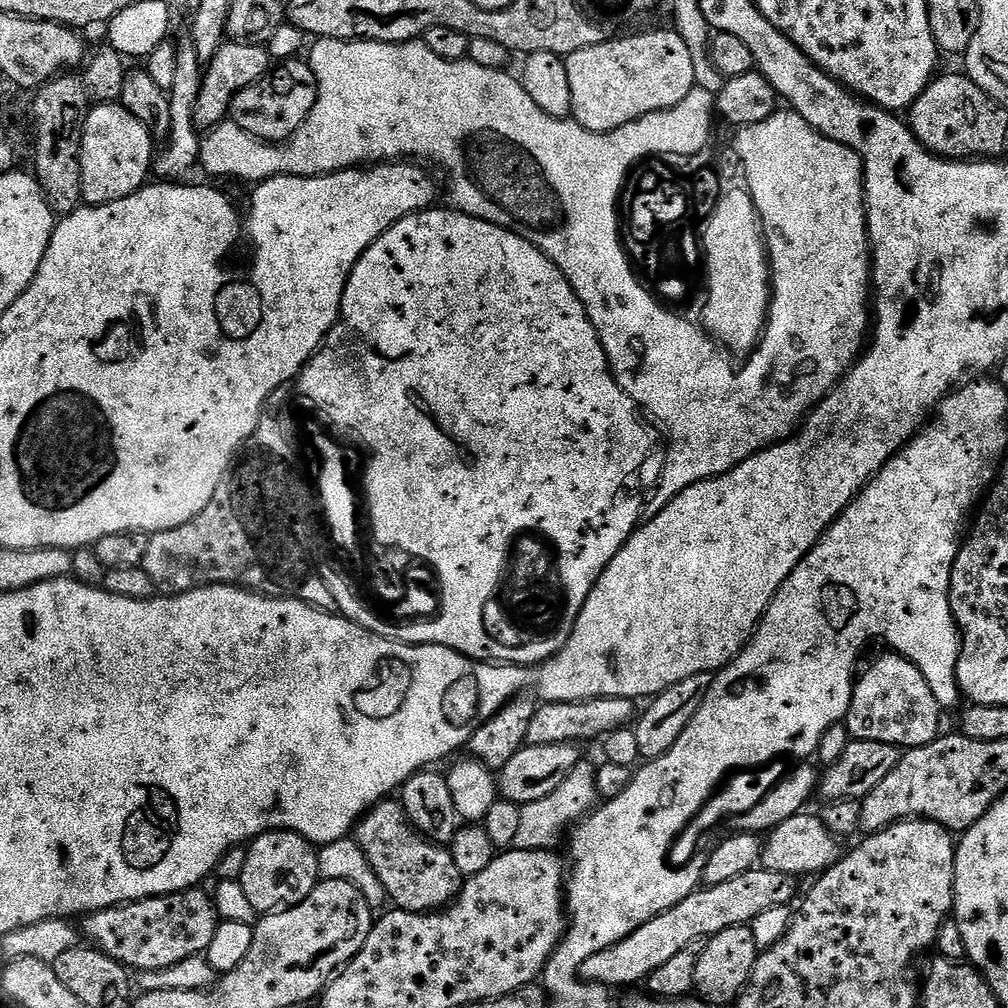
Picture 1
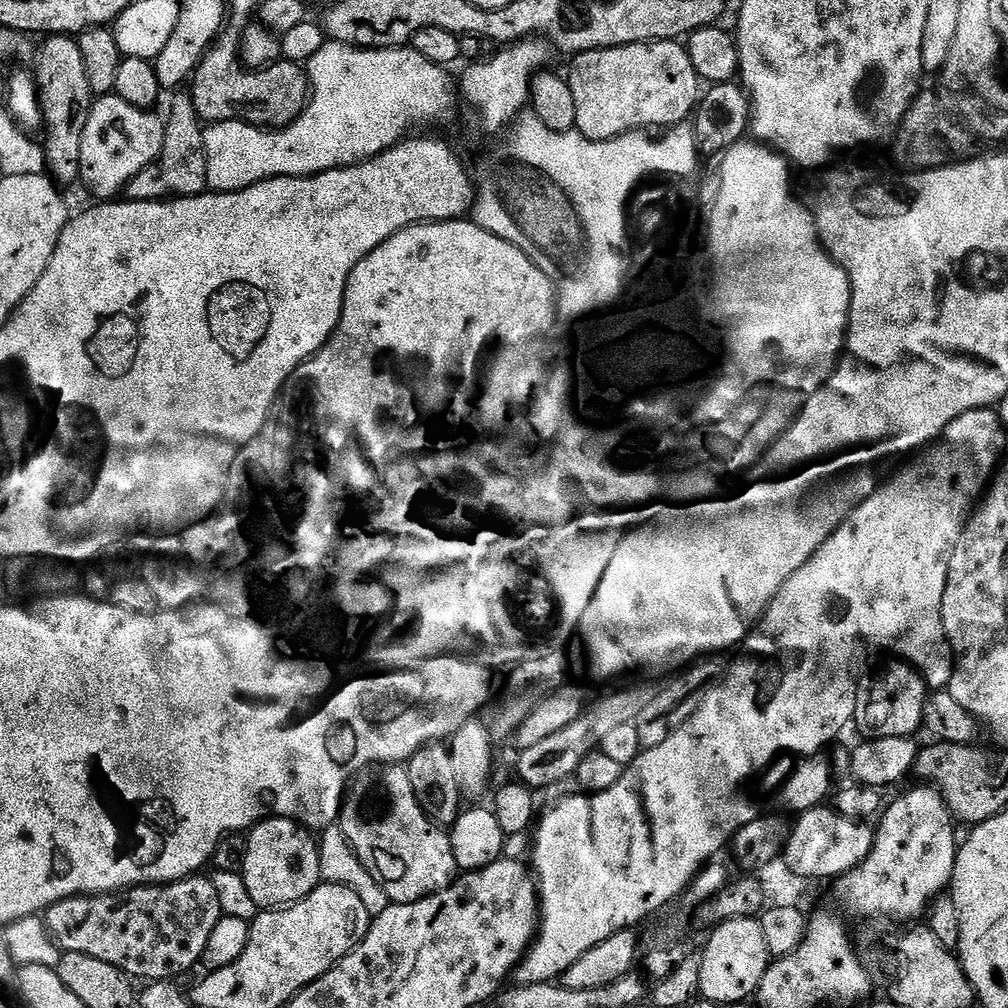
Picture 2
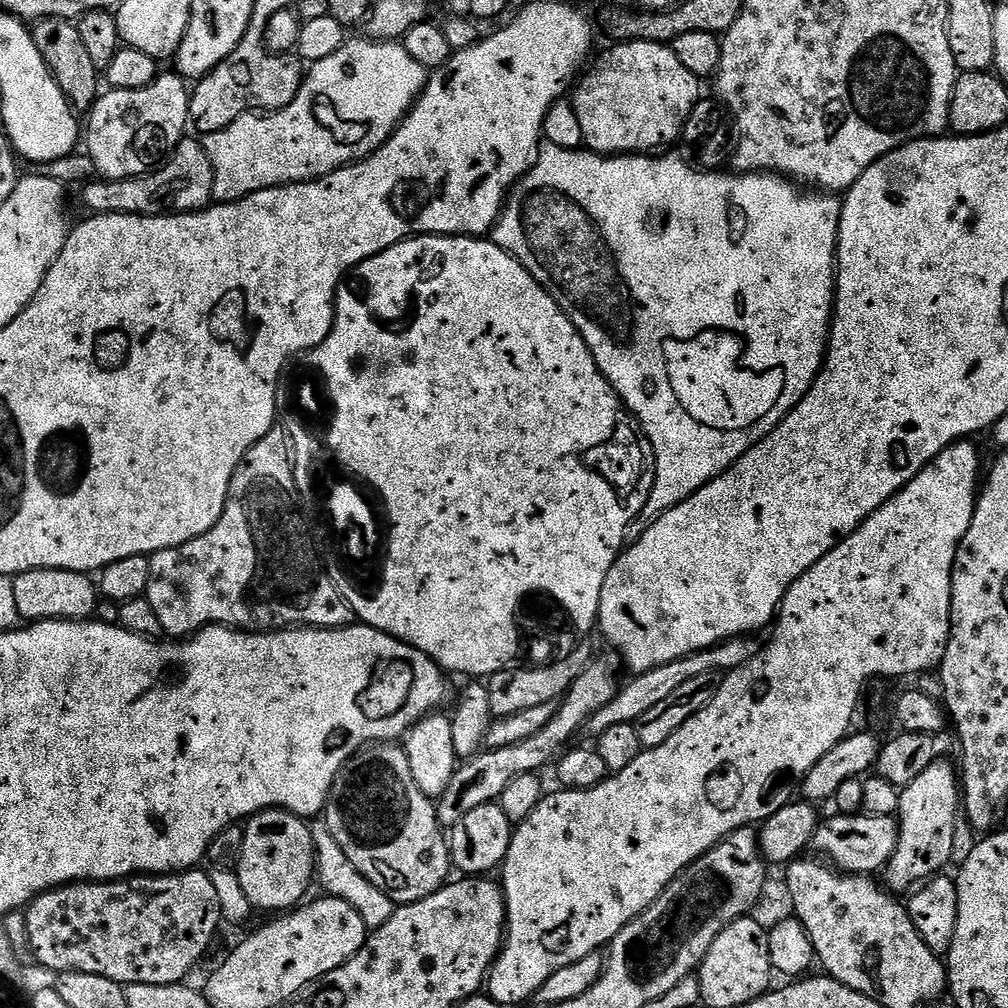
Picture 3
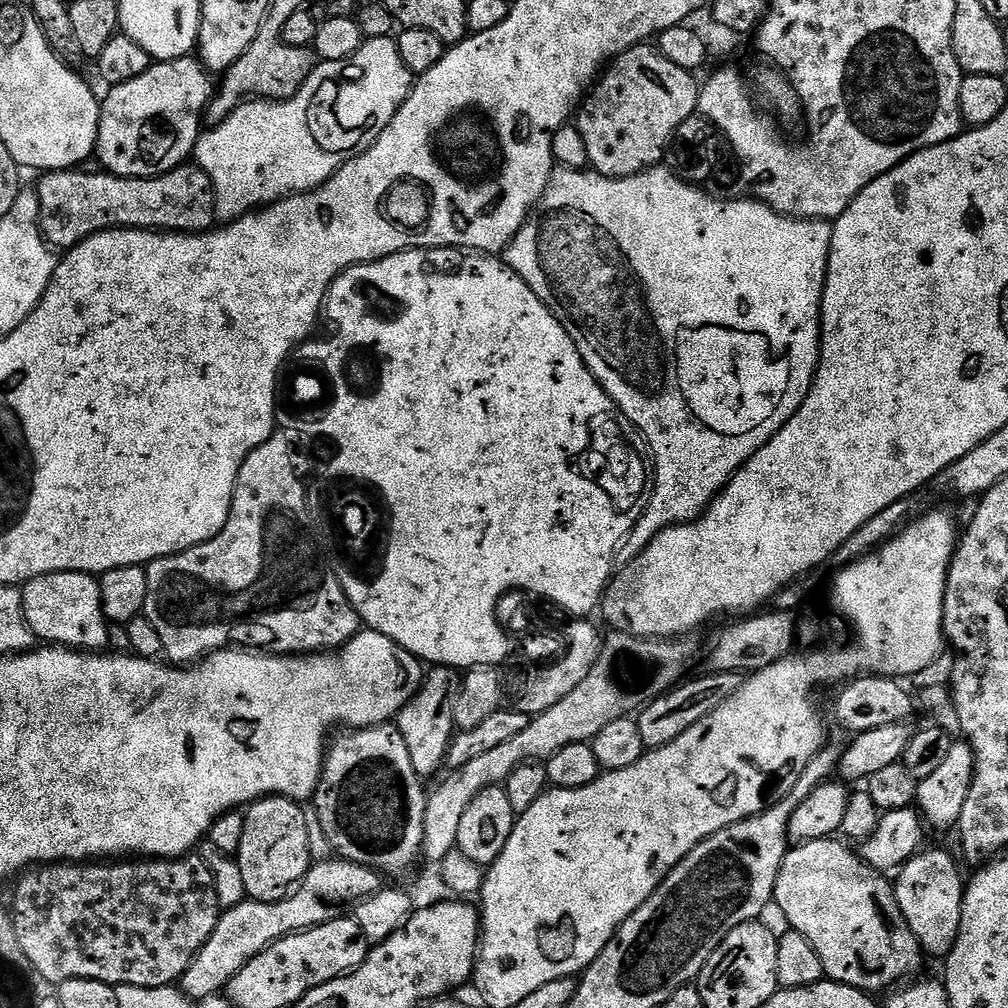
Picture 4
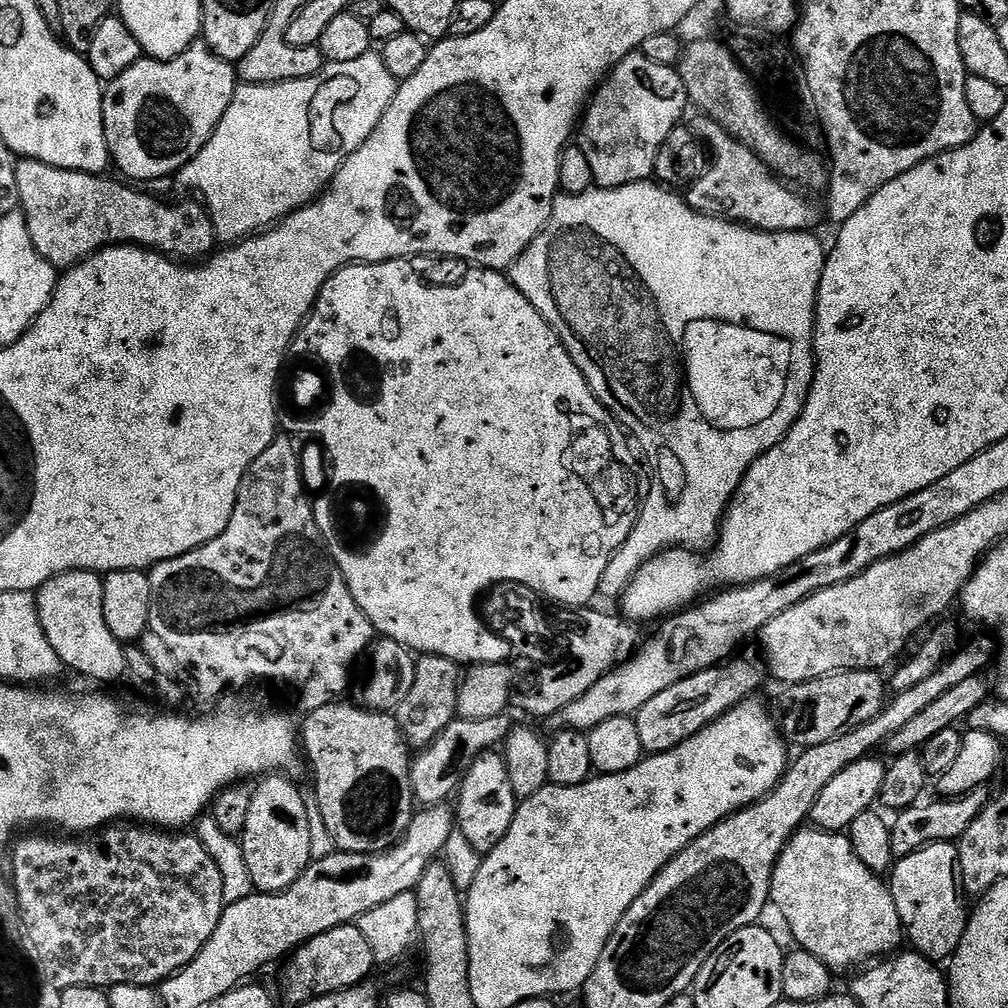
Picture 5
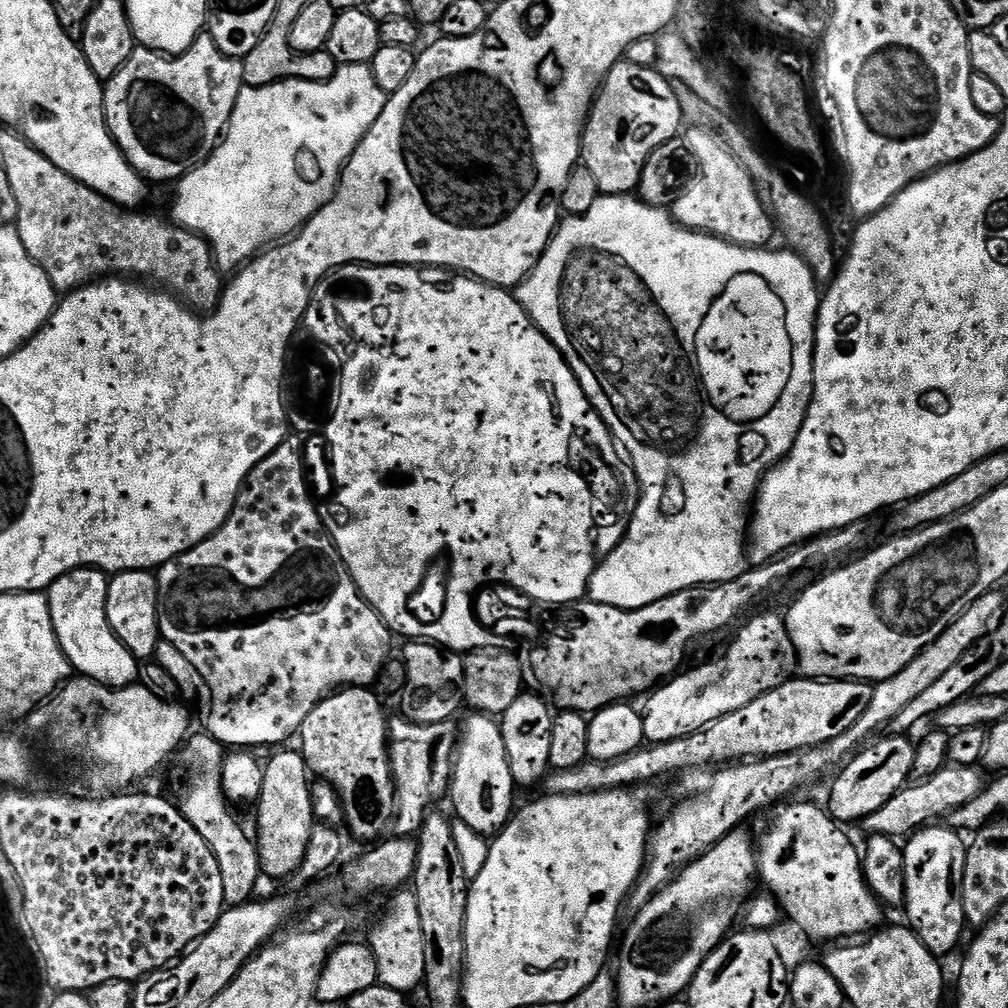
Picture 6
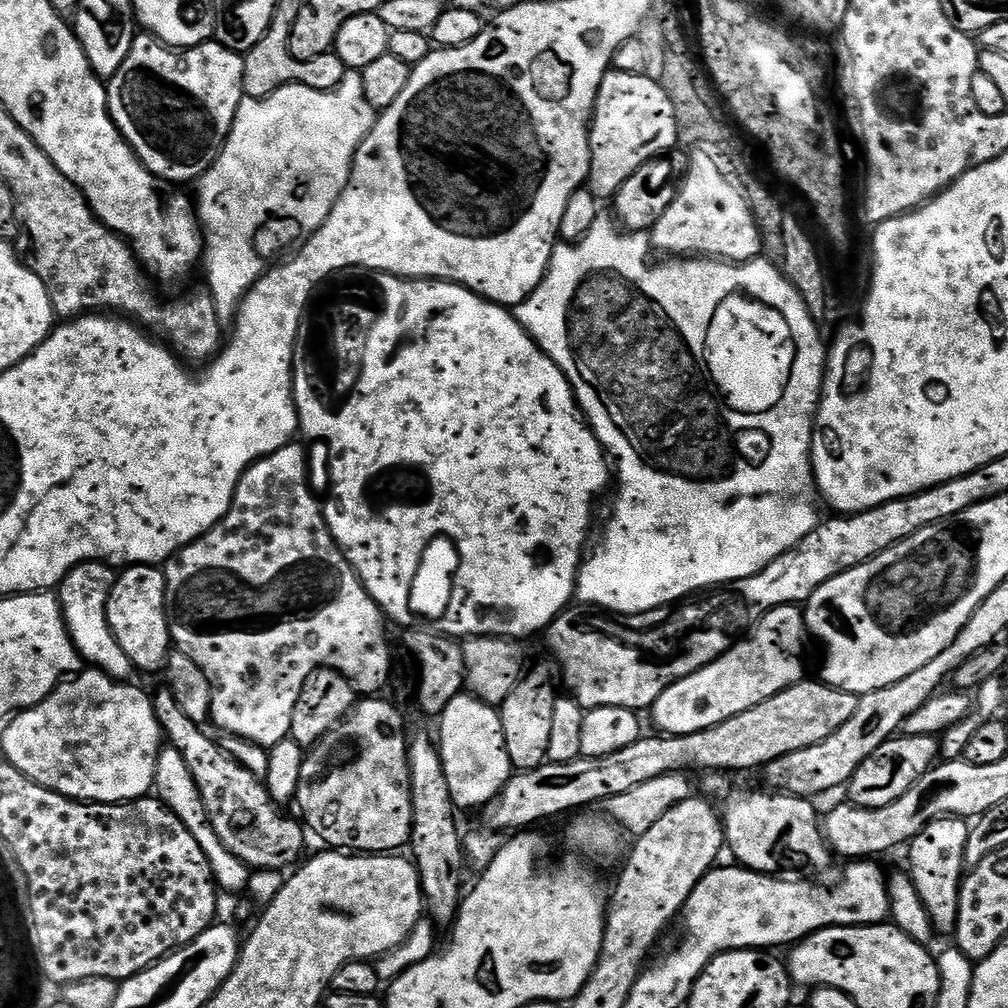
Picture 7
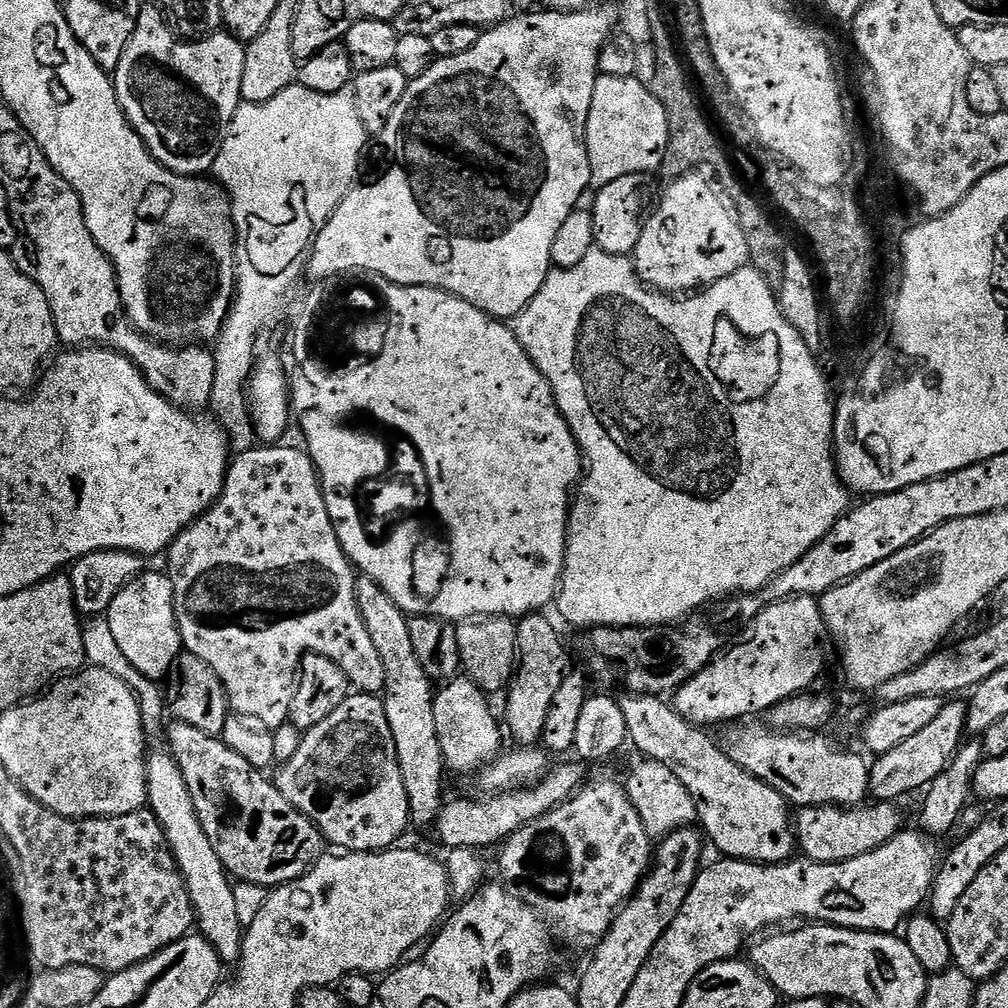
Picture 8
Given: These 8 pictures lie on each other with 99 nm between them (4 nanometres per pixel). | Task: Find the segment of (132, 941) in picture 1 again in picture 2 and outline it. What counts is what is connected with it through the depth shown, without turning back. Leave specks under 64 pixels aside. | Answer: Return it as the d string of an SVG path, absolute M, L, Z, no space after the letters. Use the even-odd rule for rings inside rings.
M193 874L187 880L175 880L172 884L141 886L102 896L71 896L51 904L42 919L52 943L65 953L89 956L122 970L137 981L172 982L177 979L175 976L186 975L195 964L203 961L206 942L210 942L210 934L214 934L214 926L218 926L221 915L212 879L204 874Z

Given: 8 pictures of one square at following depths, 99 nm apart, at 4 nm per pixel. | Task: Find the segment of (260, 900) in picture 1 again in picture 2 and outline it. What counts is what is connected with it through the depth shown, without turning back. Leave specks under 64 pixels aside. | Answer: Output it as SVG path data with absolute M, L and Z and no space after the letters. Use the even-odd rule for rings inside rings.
M264 820L247 833L242 875L260 910L279 910L304 900L321 884L317 837L294 820Z

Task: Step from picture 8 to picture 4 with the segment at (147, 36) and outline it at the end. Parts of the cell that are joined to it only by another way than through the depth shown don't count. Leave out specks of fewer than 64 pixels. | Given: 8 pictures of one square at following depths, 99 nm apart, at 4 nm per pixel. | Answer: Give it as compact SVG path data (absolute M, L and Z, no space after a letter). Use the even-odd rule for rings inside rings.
M183 56L180 60L165 60L153 63L130 82L118 84L107 89L108 97L103 97L100 106L100 125L96 139L95 155L101 165L113 176L139 176L151 178L162 176L181 167L184 160L193 155L202 131L202 121L206 109L214 95L214 80L199 59Z

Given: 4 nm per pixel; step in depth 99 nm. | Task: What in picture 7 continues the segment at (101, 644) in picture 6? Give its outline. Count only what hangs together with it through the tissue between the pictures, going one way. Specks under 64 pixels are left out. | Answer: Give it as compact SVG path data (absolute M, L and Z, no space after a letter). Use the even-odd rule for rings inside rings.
M89 562L79 564L72 568L67 576L58 585L58 599L60 608L64 611L64 621L76 651L85 661L88 660L93 669L105 672L116 680L127 681L134 669L130 658L118 646L114 634L108 625L108 599L112 593L112 585L115 584L117 573L109 565L103 562Z

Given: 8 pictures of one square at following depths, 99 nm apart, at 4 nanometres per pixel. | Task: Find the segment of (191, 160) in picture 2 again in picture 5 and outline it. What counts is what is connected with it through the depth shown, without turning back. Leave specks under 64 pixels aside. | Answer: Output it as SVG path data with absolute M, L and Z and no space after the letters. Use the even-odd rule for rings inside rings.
M21 159L17 163L19 211L29 228L30 242L53 268L67 270L111 244L138 244L180 262L196 262L213 255L218 241L214 222L203 203L172 204L167 208L162 201L127 188L132 187L127 183L108 178L94 172L55 168L37 160Z

